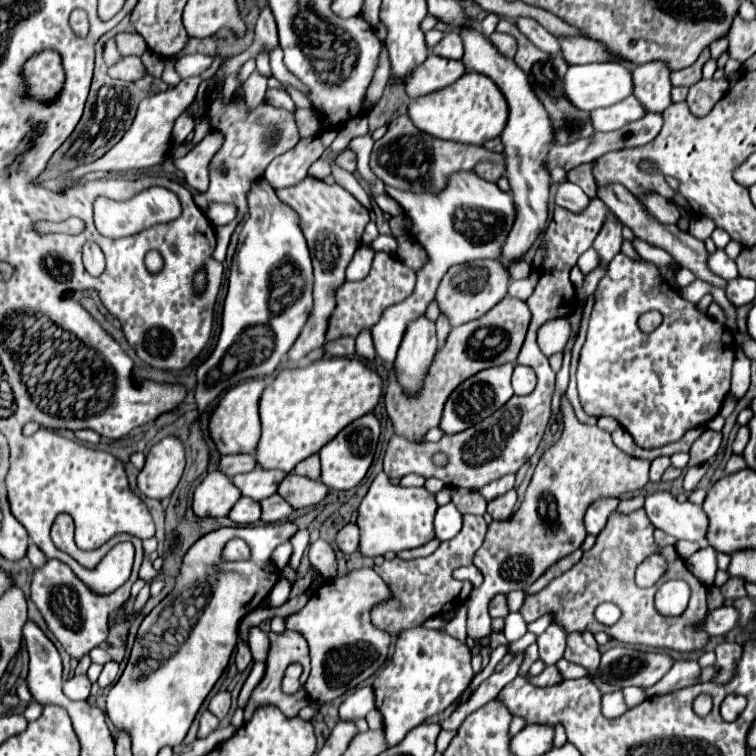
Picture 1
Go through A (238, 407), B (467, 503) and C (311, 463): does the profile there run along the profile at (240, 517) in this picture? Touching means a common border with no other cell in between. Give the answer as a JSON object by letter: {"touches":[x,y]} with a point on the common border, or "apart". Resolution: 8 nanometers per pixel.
{"A":"apart","B":"apart","C":"apart"}

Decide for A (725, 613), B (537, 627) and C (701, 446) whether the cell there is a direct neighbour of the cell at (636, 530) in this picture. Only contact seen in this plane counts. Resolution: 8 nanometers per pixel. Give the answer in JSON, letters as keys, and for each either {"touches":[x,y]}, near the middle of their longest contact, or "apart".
{"A":{"touches":[701,630]},"B":{"touches":[541,615]},"C":"apart"}

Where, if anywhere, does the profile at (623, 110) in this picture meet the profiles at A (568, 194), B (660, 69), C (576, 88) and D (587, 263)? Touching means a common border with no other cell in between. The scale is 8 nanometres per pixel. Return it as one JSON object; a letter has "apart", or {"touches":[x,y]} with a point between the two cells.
{"A":"apart","B":{"touches":[640,103]},"C":{"touches":[612,104]},"D":"apart"}

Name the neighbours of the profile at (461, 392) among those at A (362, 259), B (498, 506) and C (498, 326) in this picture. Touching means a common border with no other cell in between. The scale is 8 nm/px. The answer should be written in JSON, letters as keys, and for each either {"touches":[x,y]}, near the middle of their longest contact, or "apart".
{"A":"apart","B":"apart","C":{"touches":[465,380]}}

